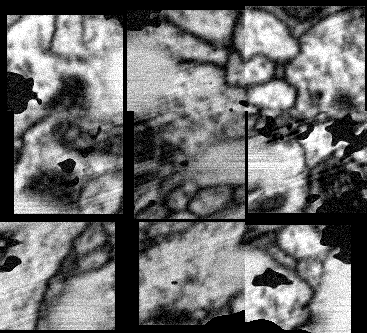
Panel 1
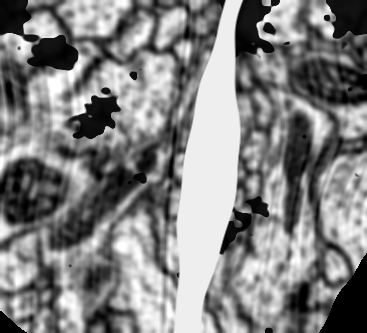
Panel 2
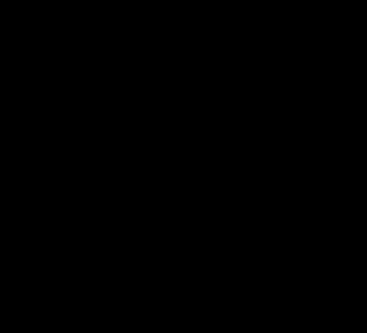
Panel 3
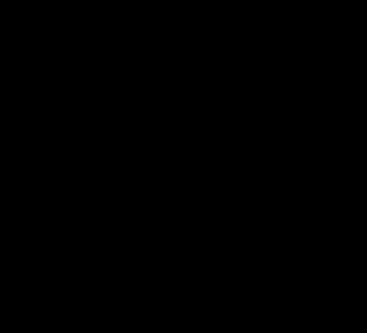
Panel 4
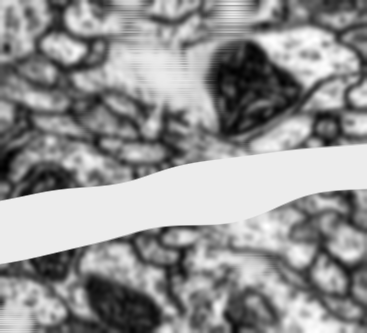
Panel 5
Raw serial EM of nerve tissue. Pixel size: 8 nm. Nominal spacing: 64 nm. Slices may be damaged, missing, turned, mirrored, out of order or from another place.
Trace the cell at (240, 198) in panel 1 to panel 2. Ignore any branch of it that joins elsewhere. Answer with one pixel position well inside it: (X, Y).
(264, 118)

